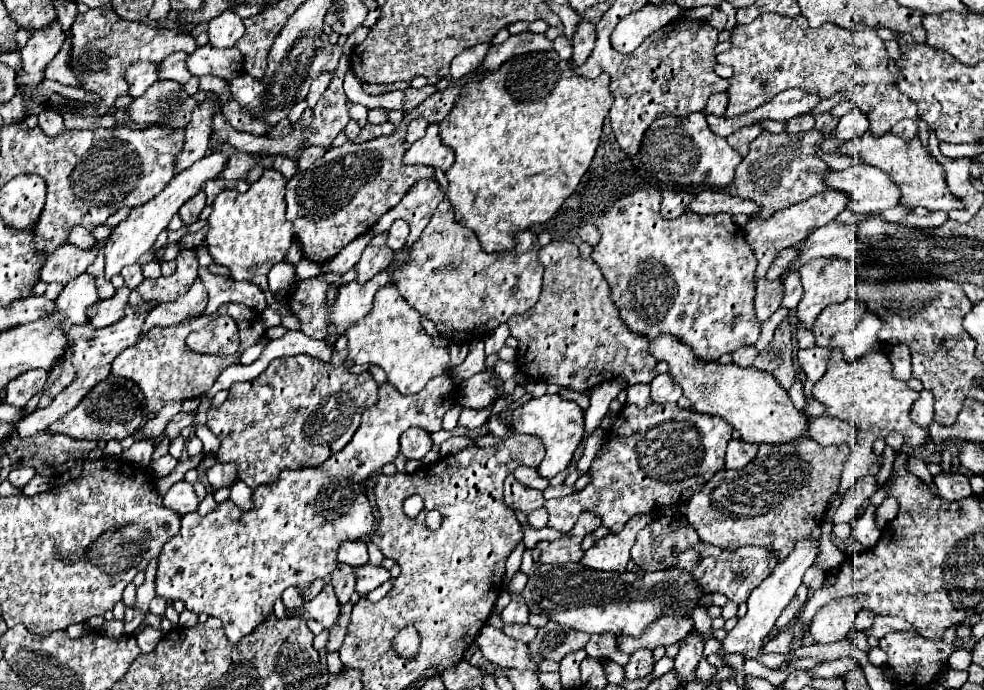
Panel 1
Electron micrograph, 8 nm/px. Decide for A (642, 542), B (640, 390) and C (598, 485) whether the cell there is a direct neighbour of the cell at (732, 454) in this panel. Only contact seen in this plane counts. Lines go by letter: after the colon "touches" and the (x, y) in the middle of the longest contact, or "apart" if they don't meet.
A: apart
B: apart
C: touches (725, 452)

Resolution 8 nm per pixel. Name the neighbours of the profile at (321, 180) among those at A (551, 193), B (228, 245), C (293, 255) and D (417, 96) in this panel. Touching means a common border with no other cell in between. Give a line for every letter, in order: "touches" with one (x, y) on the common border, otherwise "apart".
A: touches (454, 102)
B: touches (285, 211)
C: touches (301, 246)
D: touches (420, 103)

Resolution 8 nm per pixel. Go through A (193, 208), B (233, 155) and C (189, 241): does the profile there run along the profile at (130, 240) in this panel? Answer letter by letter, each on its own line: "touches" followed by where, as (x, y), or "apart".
A: touches (188, 200)
B: touches (225, 162)
C: apart

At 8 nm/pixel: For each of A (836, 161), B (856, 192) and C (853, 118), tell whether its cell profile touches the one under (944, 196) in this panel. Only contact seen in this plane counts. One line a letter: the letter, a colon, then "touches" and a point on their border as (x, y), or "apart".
A: touches (849, 156)
B: touches (887, 175)
C: touches (857, 136)

